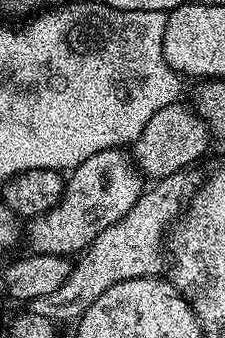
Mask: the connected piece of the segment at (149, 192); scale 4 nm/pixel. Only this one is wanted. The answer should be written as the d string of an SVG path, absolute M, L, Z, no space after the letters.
M191 170L179 171L165 179L155 180L138 197L134 209L130 209L122 221L110 225L110 229L102 229L92 244L79 252L70 277L66 277L66 282L59 289L54 289L54 293L41 299L31 300L31 310L53 321L76 321L87 307L94 305L94 301L106 293L106 289L110 289L110 285L118 285L118 281L128 281L134 277L159 276L163 272L160 270L166 267L166 232L180 218L186 201L191 200L198 190L198 179L192 174Z

